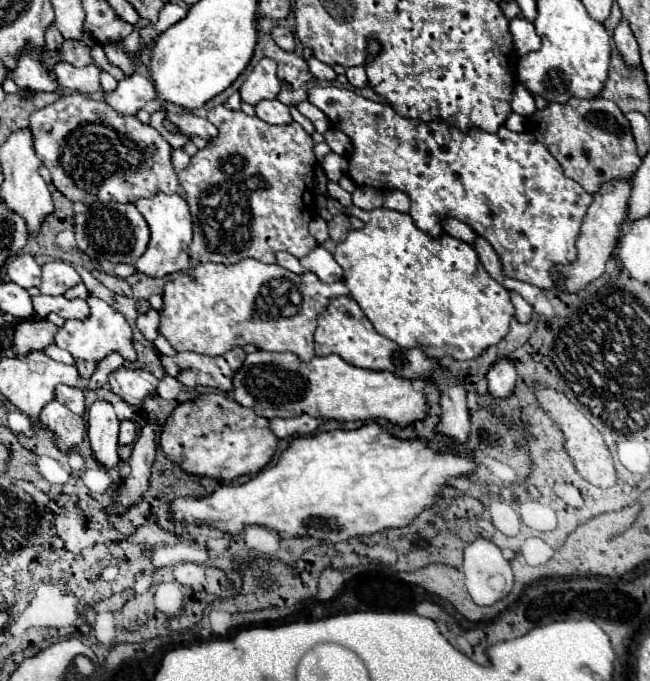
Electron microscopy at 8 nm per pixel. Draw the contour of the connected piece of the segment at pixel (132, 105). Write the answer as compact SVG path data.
M136 72L118 82L118 88L106 94L106 102L120 114L136 114L146 102L156 98L156 88L150 78Z

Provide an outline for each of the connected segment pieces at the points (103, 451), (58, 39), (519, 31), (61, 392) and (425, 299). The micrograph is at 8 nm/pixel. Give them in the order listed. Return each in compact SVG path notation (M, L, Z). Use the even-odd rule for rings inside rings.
M94 402L88 410L88 438L94 456L104 466L118 464L118 426L120 420L110 402Z
M50 24L48 28L46 28L46 48L50 48L50 50L54 50L54 48L58 48L60 44L62 44L62 34L58 32L58 28L54 26L54 24Z
M514 18L510 22L510 32L514 38L514 48L518 56L524 56L526 52L534 52L540 48L540 38L534 32L534 26L522 18Z
M56 386L56 400L64 406L68 406L74 414L84 414L84 392L80 388L70 386Z
M348 206L342 208L342 212L360 218L364 228L350 230L346 242L338 244L334 258L344 268L344 282L350 288L350 296L360 304L362 312L380 334L404 348L420 346L432 358L454 356L456 360L476 358L484 348L498 344L508 334L508 326L514 316L510 290L484 270L478 252L468 242L450 234L434 238L414 226L410 214L396 212L386 206L370 212Z

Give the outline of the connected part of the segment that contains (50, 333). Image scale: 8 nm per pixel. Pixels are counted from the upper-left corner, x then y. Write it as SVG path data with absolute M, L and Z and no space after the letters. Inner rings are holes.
M22 320L14 332L14 348L18 354L28 354L30 350L44 350L50 342L54 342L54 328L48 320Z

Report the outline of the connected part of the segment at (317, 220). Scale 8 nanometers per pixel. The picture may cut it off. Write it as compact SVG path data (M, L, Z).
M314 216L310 220L310 224L308 224L308 230L318 240L318 244L322 244L322 242L328 240L328 224L326 224L326 220L322 216Z

